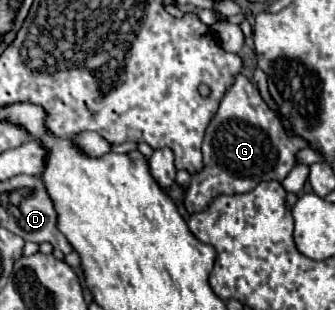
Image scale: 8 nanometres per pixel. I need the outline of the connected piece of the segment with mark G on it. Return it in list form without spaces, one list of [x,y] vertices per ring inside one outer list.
[[[240,74],[206,128],[202,144],[204,170],[192,176],[186,190],[184,206],[188,214],[206,210],[208,204],[220,194],[244,194],[254,190],[264,180],[282,182],[296,166],[296,152],[300,148],[306,148],[306,142],[298,140],[298,136],[286,134],[280,118],[262,100],[258,88]]]

